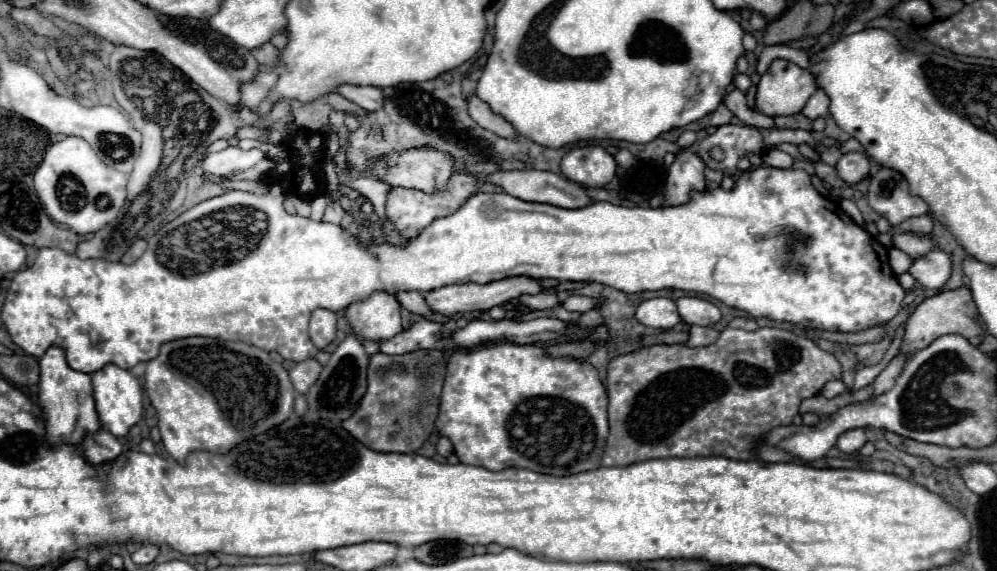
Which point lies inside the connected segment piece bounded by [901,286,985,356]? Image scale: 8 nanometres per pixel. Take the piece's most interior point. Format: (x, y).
(954, 312)

